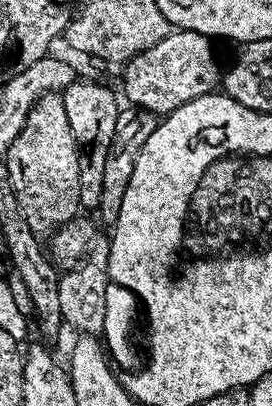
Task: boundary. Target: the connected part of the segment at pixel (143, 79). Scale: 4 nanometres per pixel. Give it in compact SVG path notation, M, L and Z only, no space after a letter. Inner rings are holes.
M174 29L159 44L124 63L125 94L134 107L164 116L204 94L214 93L223 82L223 65L217 59L214 39L199 32Z

